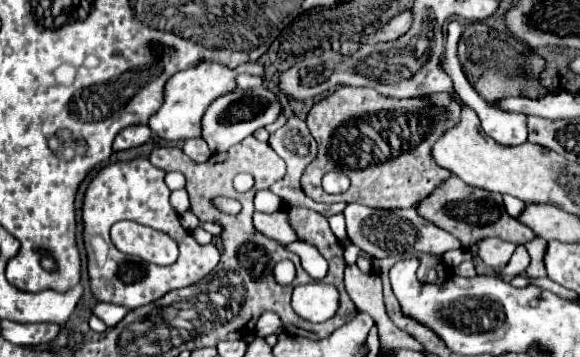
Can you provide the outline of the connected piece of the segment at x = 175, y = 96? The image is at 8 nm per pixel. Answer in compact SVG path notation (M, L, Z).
M200 63L196 67L190 67L186 71L176 73L174 77L168 79L166 83L166 99L162 103L162 107L150 117L148 127L162 139L166 141L180 141L180 139L192 139L192 137L200 137L200 119L204 115L204 111L208 109L208 105L218 99L222 93L230 93L236 89L234 77L238 73L250 73L250 75L262 75L264 69L258 63L246 63L232 69L226 69L218 63Z

